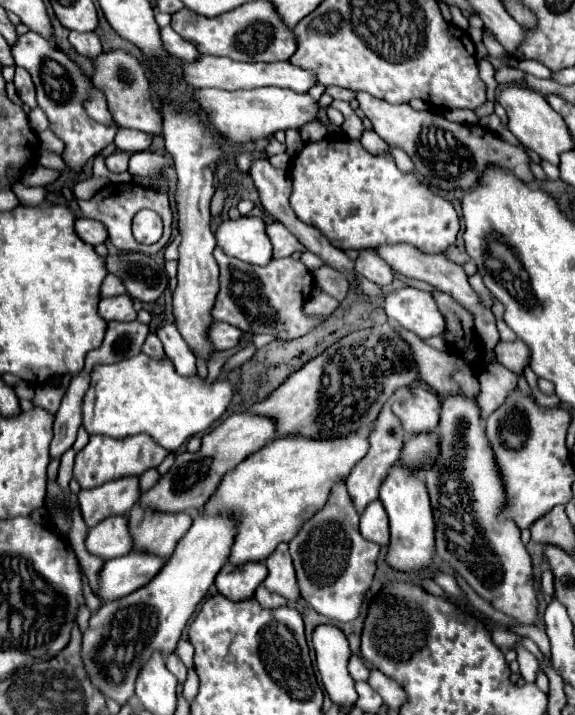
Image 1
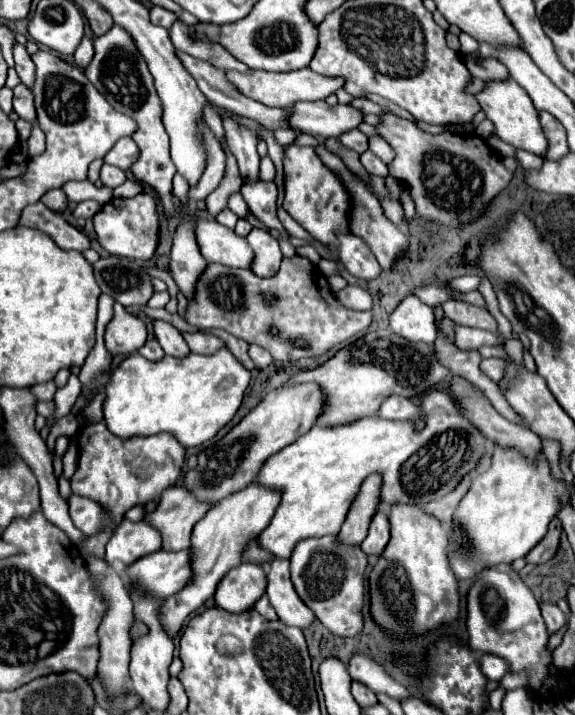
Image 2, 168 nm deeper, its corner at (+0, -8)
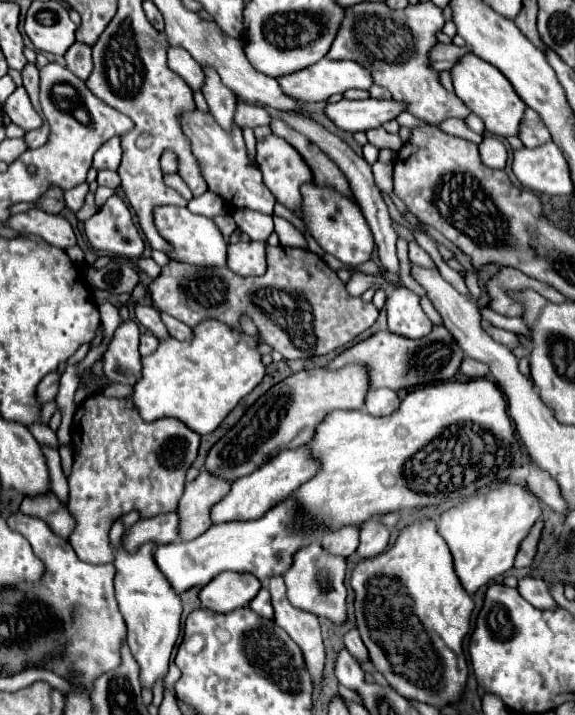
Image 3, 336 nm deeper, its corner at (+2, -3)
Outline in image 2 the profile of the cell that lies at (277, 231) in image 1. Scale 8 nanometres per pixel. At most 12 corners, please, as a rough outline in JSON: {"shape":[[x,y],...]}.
{"shape":[[254,228],[248,244],[254,252],[252,272],[274,276],[282,252],[266,228]]}

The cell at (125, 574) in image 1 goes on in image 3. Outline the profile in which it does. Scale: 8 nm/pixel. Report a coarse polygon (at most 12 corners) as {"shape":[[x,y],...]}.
{"shape":[[290,497],[256,521],[212,525],[160,545],[178,595],[222,571],[266,585],[320,533],[290,533]]}

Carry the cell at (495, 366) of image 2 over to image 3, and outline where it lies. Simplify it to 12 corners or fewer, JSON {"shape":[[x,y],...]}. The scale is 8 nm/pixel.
{"shape":[[472,357],[462,359],[460,371],[476,379],[486,377],[486,363]]}

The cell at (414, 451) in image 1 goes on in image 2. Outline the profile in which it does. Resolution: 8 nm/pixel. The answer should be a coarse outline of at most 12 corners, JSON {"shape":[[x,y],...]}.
{"shape":[[450,392],[414,422],[314,426],[258,484],[276,558],[338,534],[370,474],[380,506],[426,504],[486,458]]}

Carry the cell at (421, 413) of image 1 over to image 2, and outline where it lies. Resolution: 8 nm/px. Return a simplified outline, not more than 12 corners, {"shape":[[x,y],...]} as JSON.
{"shape":[[390,396],[378,410],[386,420],[420,420],[420,408]]}

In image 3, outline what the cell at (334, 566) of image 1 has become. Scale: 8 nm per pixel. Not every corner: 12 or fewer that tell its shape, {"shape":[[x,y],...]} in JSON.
{"shape":[[320,541],[284,573],[294,607],[344,625],[346,559]]}

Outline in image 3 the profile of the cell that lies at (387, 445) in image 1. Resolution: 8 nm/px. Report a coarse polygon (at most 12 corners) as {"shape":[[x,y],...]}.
{"shape":[[358,527],[322,535],[322,547],[350,557],[360,543]]}

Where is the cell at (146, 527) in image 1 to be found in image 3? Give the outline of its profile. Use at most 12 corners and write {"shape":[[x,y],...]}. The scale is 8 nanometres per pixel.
{"shape":[[208,471],[186,483],[178,541],[202,535],[230,483]]}

